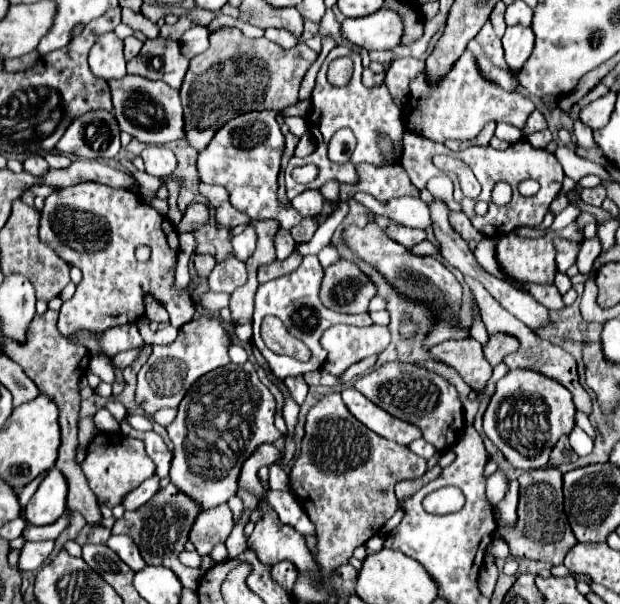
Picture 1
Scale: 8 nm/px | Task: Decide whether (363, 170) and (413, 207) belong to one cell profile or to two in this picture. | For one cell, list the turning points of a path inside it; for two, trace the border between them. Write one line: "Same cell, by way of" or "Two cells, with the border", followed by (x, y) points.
Two cells, with the border (353, 198), (357, 193), (371, 194), (377, 201), (388, 201), (392, 198), (407, 195), (419, 197)

